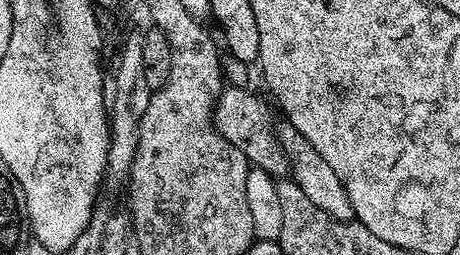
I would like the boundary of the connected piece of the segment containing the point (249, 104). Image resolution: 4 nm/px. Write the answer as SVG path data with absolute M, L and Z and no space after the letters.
M225 86L214 107L214 126L230 144L244 153L257 170L275 177L285 176L289 172L286 154L278 141L276 123L273 123L267 105L252 92L242 87Z

